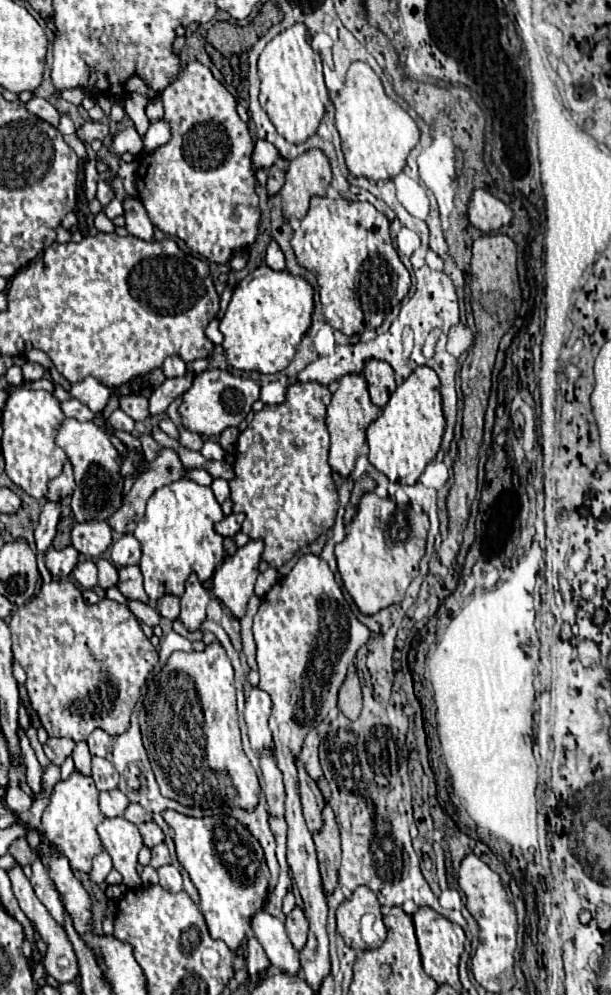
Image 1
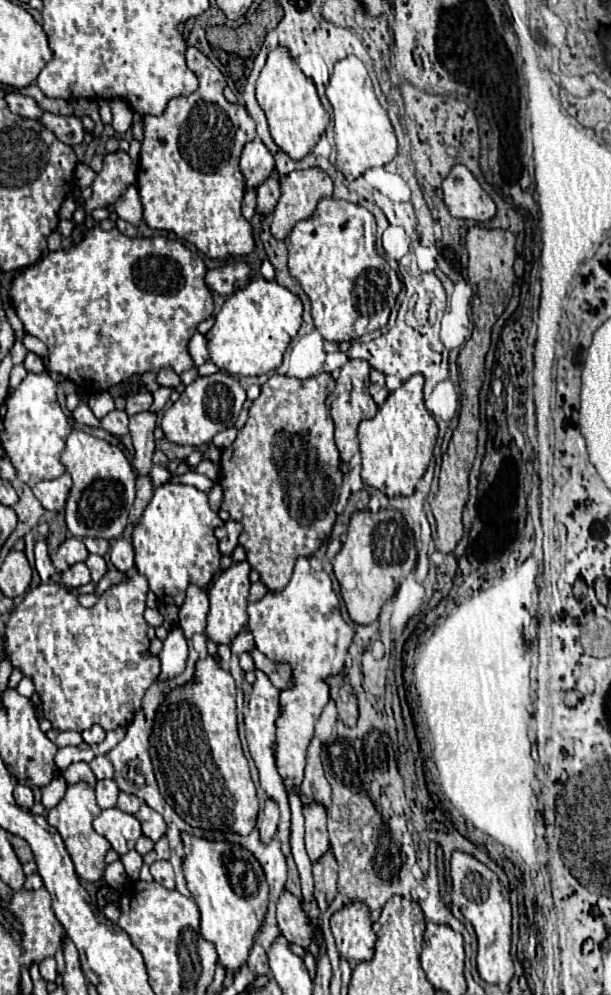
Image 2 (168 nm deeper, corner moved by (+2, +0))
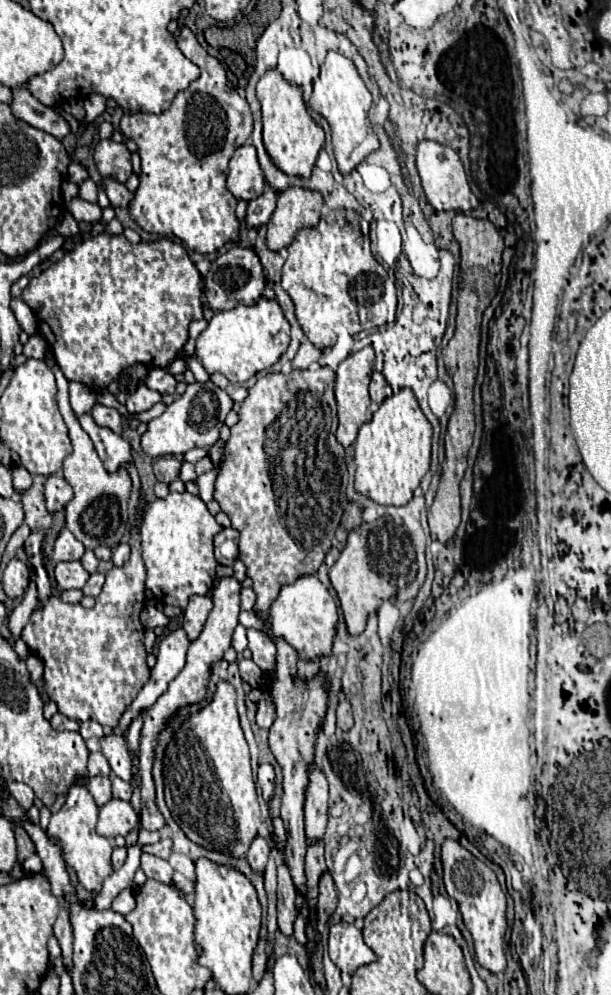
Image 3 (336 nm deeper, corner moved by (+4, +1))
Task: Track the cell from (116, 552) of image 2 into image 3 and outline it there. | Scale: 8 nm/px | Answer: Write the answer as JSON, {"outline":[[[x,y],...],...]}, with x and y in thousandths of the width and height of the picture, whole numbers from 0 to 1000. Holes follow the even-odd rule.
{"outline":[[[196,546],[196,548],[183,554],[183,566],[187,566],[190,570],[203,568],[203,566],[209,564],[209,560],[213,560],[213,550],[209,550],[206,546]]]}

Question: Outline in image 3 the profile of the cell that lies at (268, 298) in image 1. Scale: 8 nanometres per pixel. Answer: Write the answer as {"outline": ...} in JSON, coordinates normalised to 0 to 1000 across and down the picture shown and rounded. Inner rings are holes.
{"outline":[[[426,298],[426,303],[419,303],[416,307],[393,305],[380,313],[350,315],[340,329],[321,341],[321,359],[344,377],[347,375],[363,375],[376,385],[396,385],[396,383],[409,381],[412,377],[419,377],[422,373],[432,373],[432,371],[445,369],[458,361],[458,357],[468,353],[471,345],[475,345],[475,325],[468,323],[465,313],[458,311],[455,303]]]}

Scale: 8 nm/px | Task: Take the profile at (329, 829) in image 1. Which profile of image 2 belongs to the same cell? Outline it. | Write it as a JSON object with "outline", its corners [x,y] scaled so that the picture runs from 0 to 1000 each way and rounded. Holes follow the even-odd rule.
{"outline":[[[534,856],[527,866],[517,866],[511,872],[514,903],[520,907],[524,917],[534,917],[534,913],[543,909],[550,901],[550,876],[553,876],[553,868],[543,856]]]}

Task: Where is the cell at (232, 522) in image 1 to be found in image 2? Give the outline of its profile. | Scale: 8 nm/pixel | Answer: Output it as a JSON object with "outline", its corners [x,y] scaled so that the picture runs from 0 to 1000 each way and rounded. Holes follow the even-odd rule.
{"outline":[[[373,523],[367,529],[354,533],[354,541],[360,545],[360,555],[370,559],[380,559],[383,551],[390,549],[390,539],[396,537],[396,527]]]}

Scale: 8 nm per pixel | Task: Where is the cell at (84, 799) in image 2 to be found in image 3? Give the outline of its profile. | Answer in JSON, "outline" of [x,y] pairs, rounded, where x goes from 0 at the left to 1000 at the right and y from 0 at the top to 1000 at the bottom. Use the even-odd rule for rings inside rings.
{"outline":[[[118,789],[105,811],[85,819],[79,829],[79,839],[95,841],[101,847],[111,871],[124,875],[131,889],[151,897],[164,897],[170,883],[183,877],[180,859],[187,853],[187,843],[157,837],[157,823],[160,823],[160,809],[154,807],[147,795],[137,789]]]}

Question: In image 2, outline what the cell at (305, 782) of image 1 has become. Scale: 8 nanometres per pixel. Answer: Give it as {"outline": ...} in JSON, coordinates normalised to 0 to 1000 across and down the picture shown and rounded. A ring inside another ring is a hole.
{"outline":[[[517,806],[498,810],[501,822],[501,856],[511,866],[520,866],[537,854],[537,834],[534,834],[534,812],[520,810]]]}

